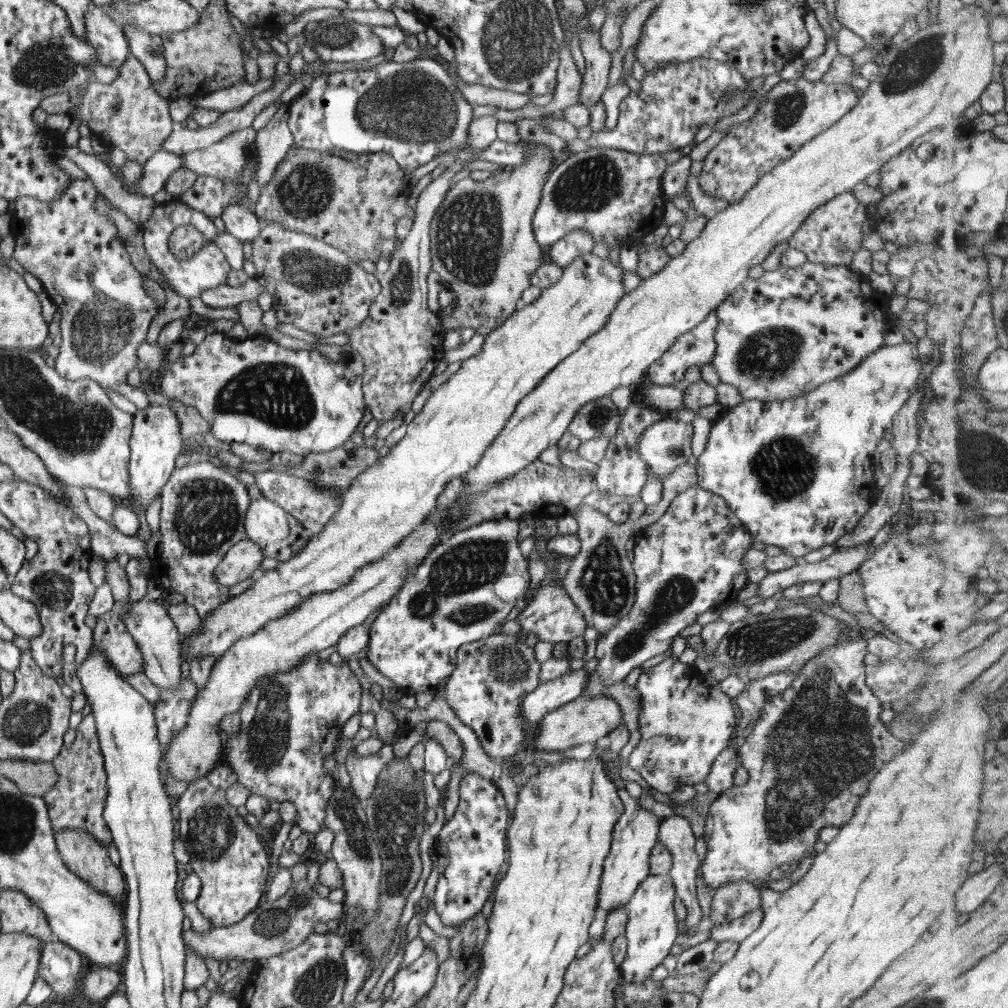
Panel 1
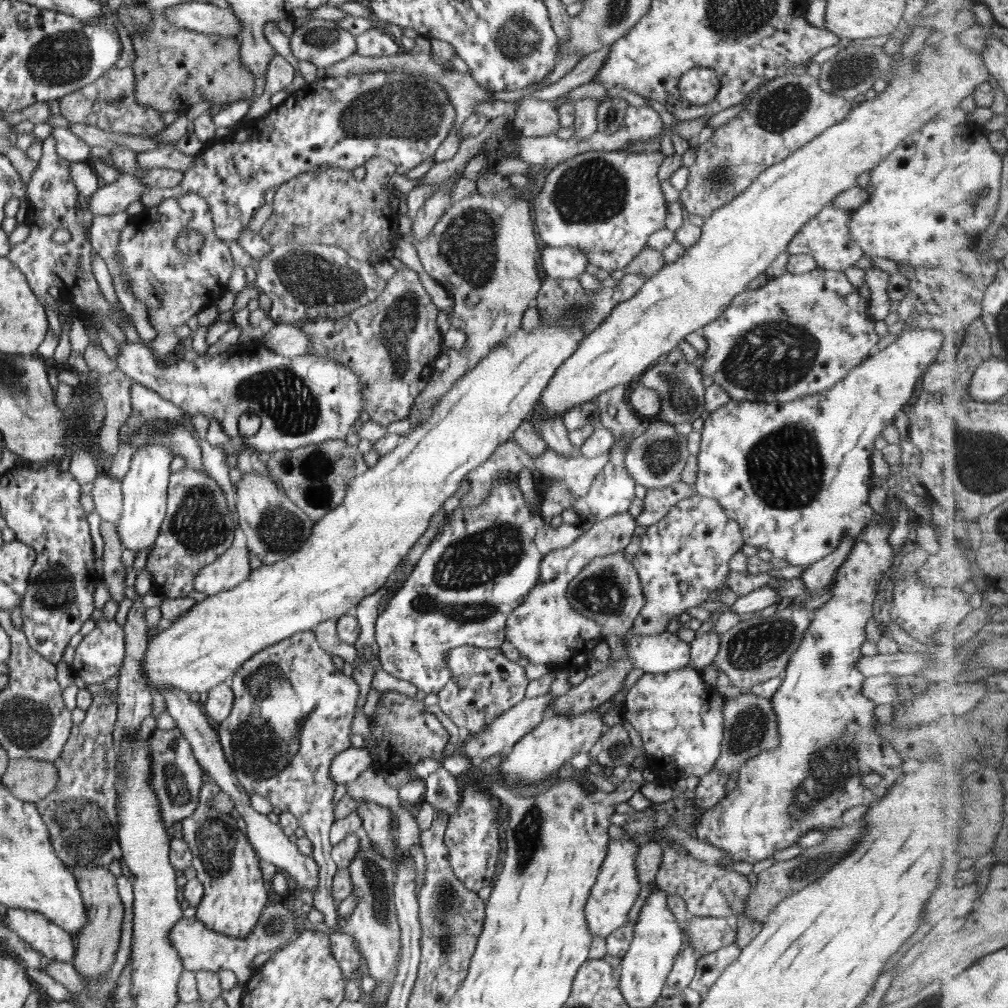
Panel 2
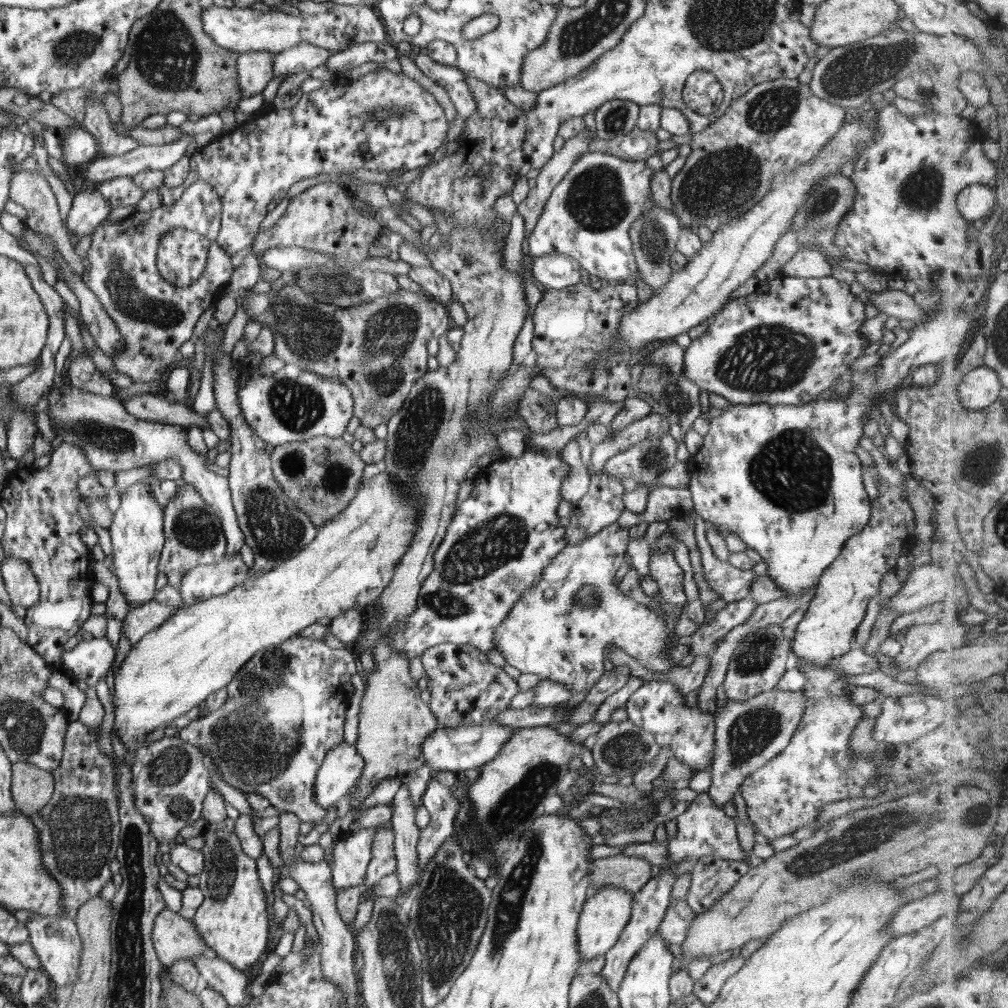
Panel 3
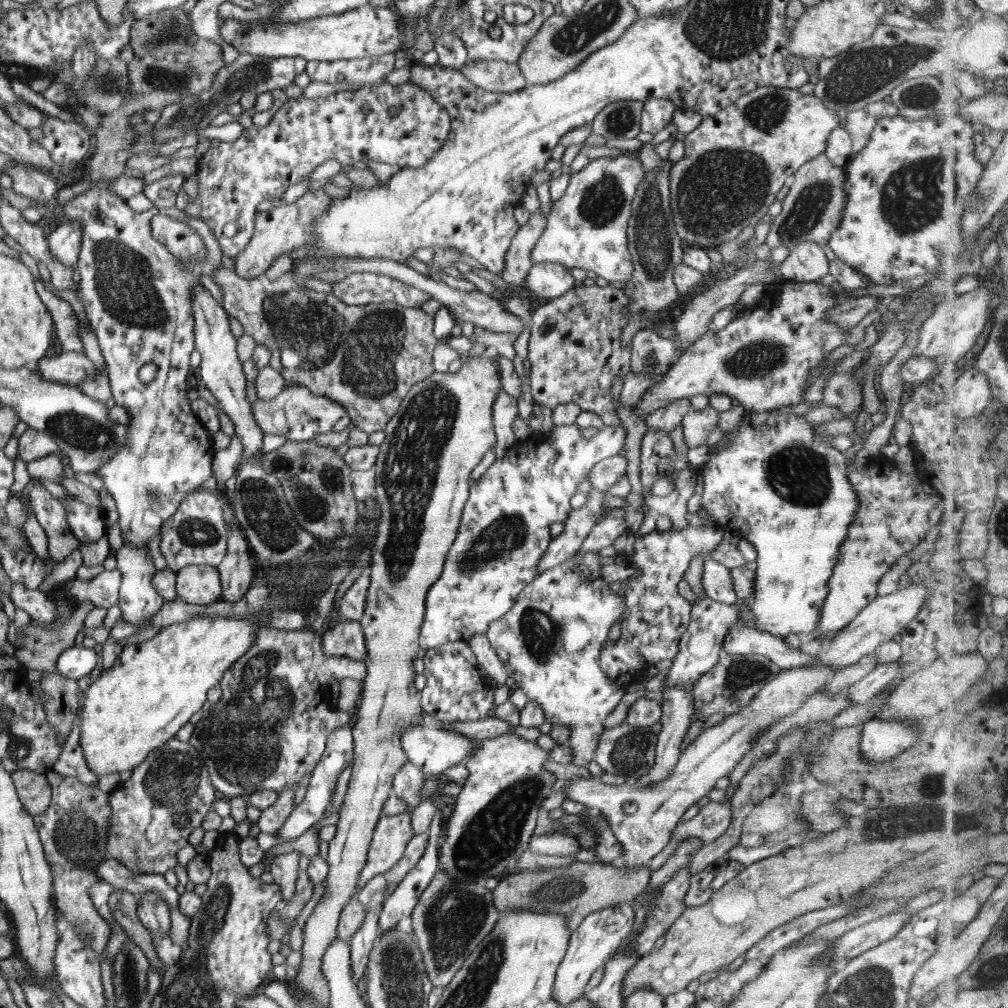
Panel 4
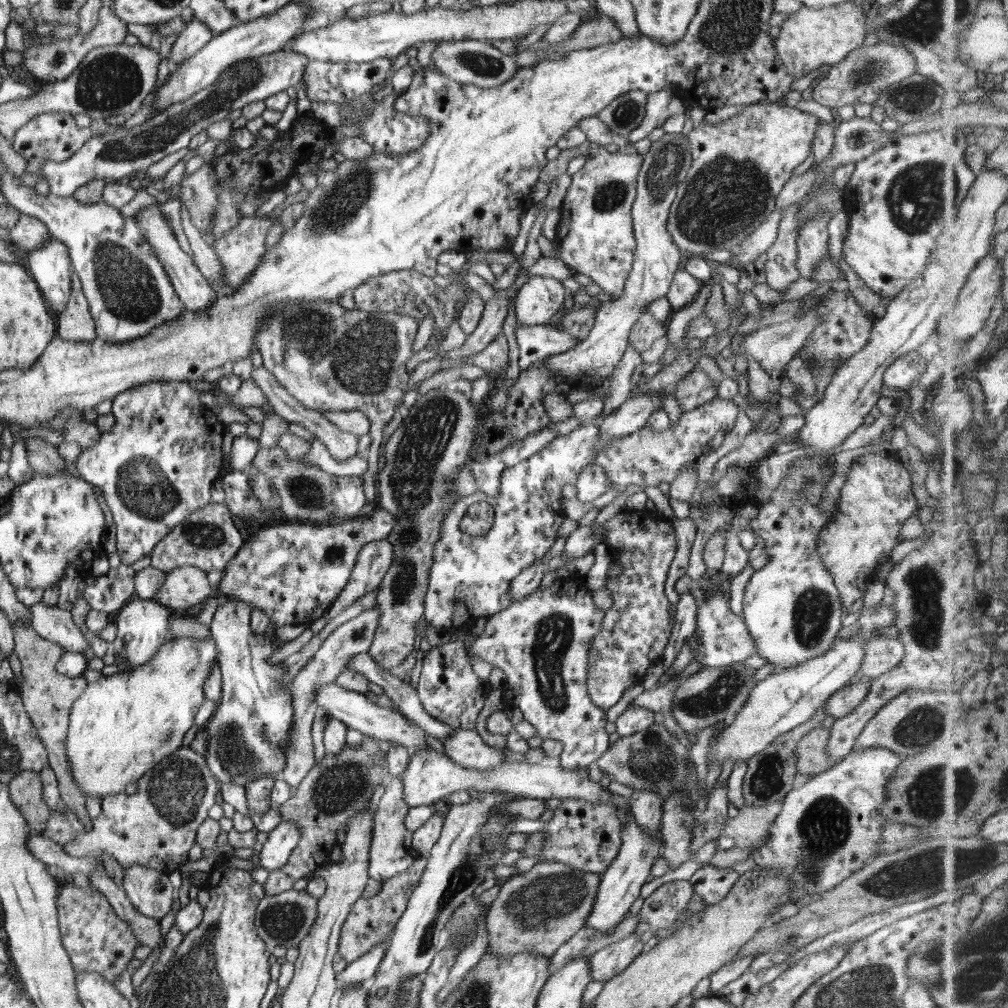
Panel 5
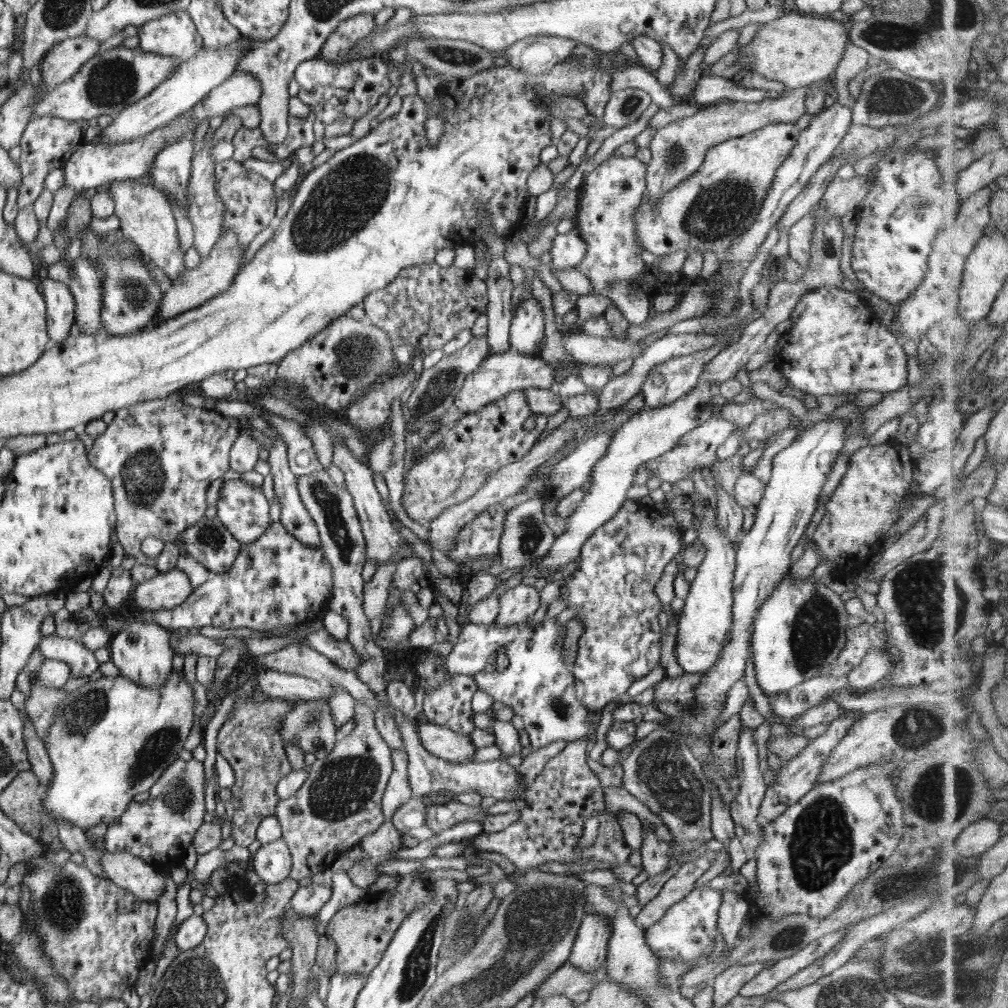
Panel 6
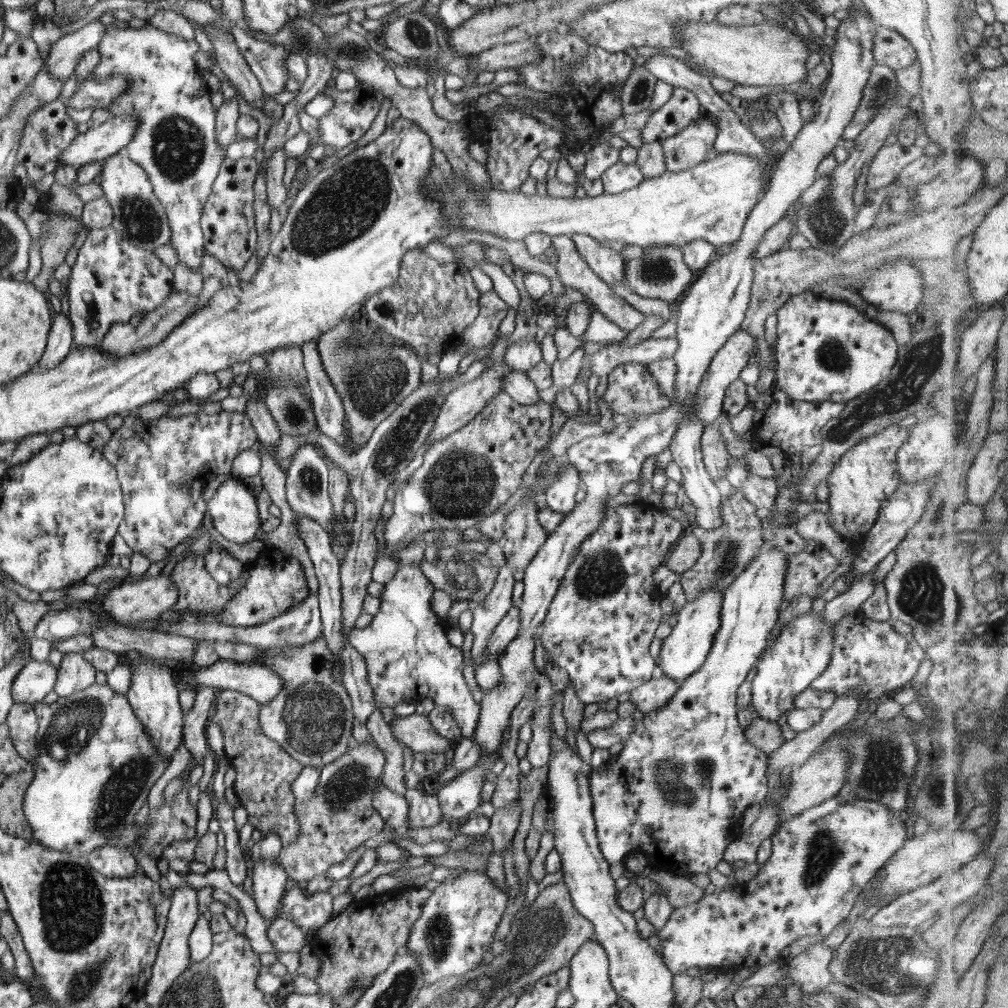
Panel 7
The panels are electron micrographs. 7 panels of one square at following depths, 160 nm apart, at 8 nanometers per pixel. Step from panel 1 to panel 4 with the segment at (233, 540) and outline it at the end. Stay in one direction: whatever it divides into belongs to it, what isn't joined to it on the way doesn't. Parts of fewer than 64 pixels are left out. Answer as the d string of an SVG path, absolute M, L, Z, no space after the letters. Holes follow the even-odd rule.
M202 491L194 492L188 494L178 511L163 522L159 548L169 570L177 573L191 565L217 568L222 563L229 541L229 531L223 522L224 504L226 502L219 496Z

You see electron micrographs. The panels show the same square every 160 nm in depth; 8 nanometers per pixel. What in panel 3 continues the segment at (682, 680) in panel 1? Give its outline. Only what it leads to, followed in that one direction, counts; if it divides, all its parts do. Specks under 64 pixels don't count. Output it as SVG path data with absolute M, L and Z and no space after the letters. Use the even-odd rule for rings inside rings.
M653 679L645 681L626 703L628 721L634 726L654 734L661 748L669 748L671 753L690 768L703 770L711 766L713 748L715 748L715 722L713 714L704 714L698 706L688 708L685 696L670 681Z

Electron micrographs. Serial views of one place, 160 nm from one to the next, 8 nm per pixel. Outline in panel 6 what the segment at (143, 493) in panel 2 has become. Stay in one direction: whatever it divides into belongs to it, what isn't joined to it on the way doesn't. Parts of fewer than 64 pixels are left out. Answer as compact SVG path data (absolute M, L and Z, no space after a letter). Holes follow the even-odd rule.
M132 621L112 636L108 644L111 651L111 661L121 672L120 676L144 685L149 689L163 686L169 672L172 670L173 648L170 644L170 631L162 625L146 621Z

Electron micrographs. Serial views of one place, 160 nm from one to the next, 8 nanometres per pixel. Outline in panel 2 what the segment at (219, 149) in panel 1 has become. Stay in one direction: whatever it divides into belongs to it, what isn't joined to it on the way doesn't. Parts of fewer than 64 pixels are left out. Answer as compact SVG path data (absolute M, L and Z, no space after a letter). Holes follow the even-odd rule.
M164 145L148 152L137 153L139 167L142 169L171 168L185 171L199 161L198 154L186 155L178 151L174 145Z

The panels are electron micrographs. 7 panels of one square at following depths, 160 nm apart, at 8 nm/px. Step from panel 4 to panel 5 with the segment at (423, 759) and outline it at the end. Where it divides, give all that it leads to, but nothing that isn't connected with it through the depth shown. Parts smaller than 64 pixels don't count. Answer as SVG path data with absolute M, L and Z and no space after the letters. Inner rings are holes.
M332 682L319 688L319 692L315 695L317 696L315 700L317 702L316 706L326 710L330 718L344 722L347 728L358 730L365 736L378 738L378 740L384 740L384 742L395 742L407 748L410 753L416 752L417 748L427 746L423 728L415 725L399 712L394 712L390 708L381 708L376 703L368 701L365 694L348 690Z

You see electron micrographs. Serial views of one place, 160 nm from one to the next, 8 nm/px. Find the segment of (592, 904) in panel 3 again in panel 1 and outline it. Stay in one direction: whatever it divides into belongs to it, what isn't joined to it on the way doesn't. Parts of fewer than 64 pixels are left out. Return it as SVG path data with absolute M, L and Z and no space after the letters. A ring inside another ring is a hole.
M625 788L618 789L618 795L625 809L613 830L611 847L603 864L599 897L596 902L597 910L602 910L604 916L614 912L616 908L624 908L637 886L649 875L650 855L659 841L659 828L663 820L648 809L642 808L640 799L632 797Z

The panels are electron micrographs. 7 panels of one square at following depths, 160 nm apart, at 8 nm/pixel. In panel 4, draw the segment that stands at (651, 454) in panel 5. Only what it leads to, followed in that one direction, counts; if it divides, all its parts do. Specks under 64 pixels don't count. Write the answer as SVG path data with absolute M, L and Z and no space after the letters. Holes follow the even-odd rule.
M587 282L580 287L574 287L568 292L565 292L562 296L558 298L553 298L546 303L536 304L532 309L532 326L531 326L531 335L528 341L528 358L530 360L532 368L530 371L530 380L531 380L531 394L534 400L534 403L539 405L546 405L548 408L553 408L559 404L566 403L576 403L582 411L592 411L601 416L603 420L603 426L624 426L623 422L618 418L618 415L615 411L615 406L612 403L612 382L614 378L619 376L624 379L629 372L631 372L631 356L632 356L632 347L622 346L622 329L627 325L627 306L629 306L629 298L625 295L625 290L623 288L614 288L610 285L606 287L600 287L594 283ZM711 406L702 411L688 410L684 416L685 442L689 447L699 447L706 444L712 429L718 427L719 410Z

